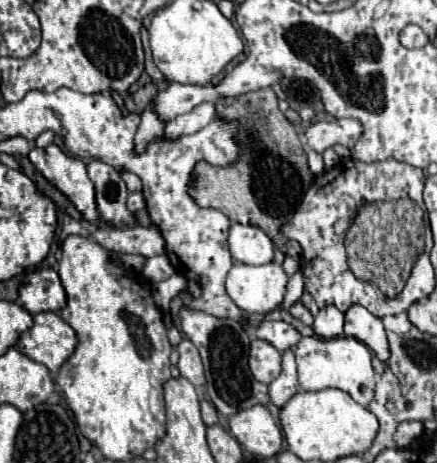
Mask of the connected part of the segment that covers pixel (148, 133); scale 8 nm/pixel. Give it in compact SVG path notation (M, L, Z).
M148 104L146 110L142 112L142 122L140 122L140 128L136 132L136 152L144 152L146 144L152 142L154 138L158 136L164 136L164 122L160 120L160 116L156 114L156 104Z

